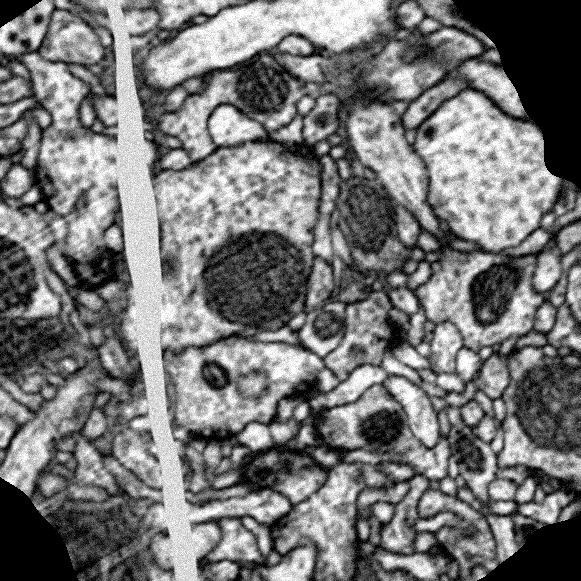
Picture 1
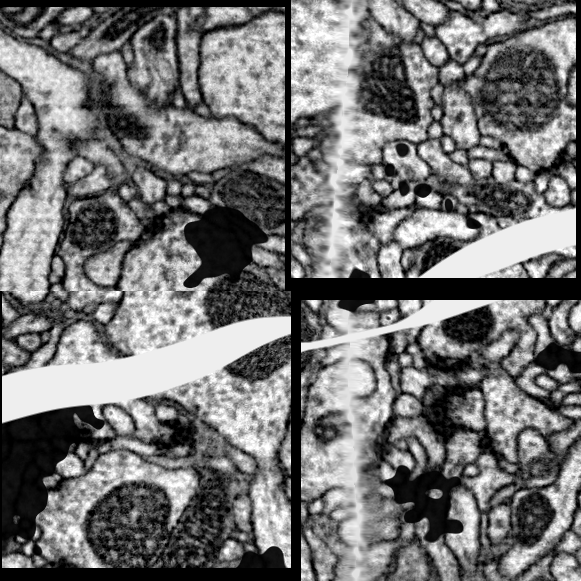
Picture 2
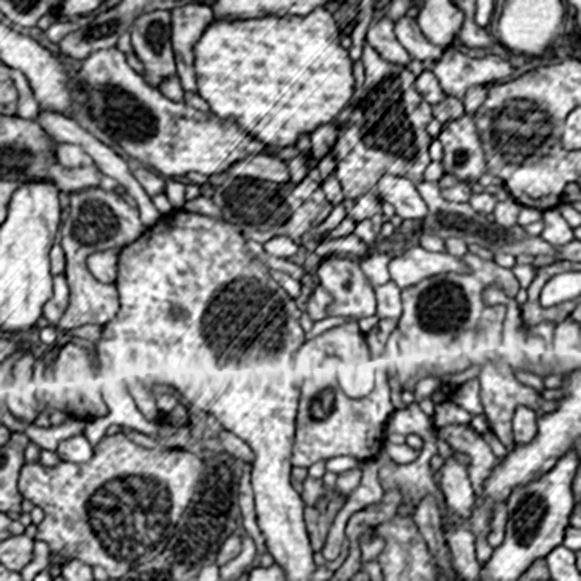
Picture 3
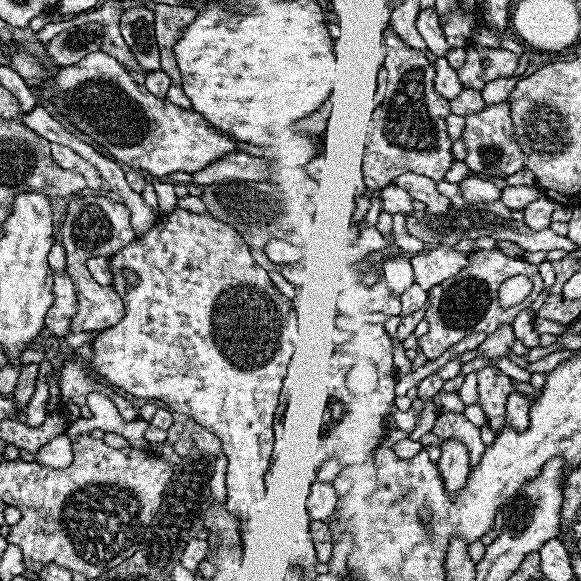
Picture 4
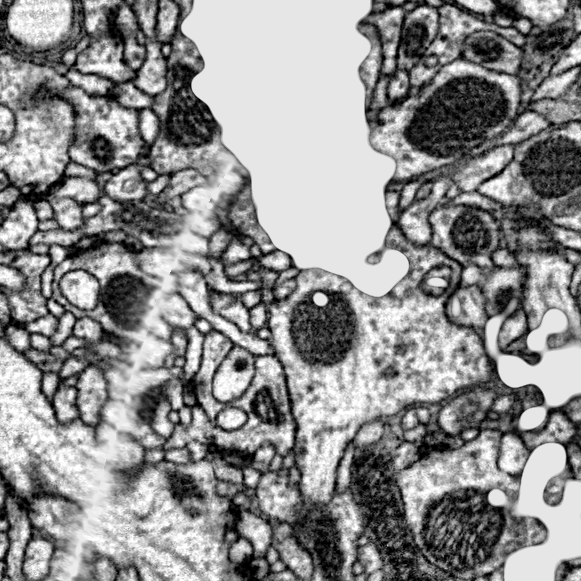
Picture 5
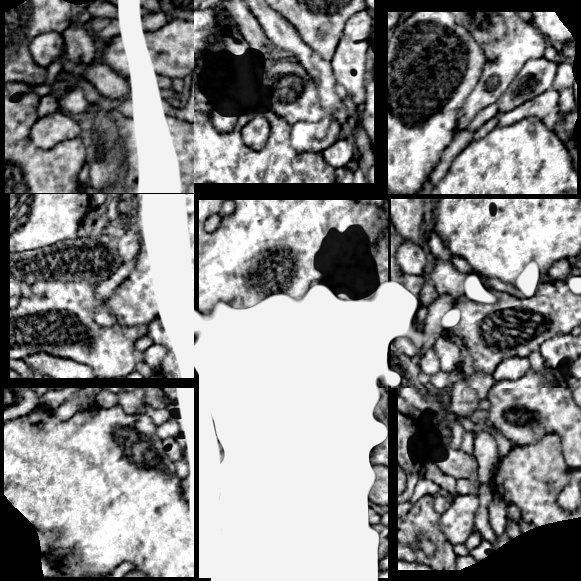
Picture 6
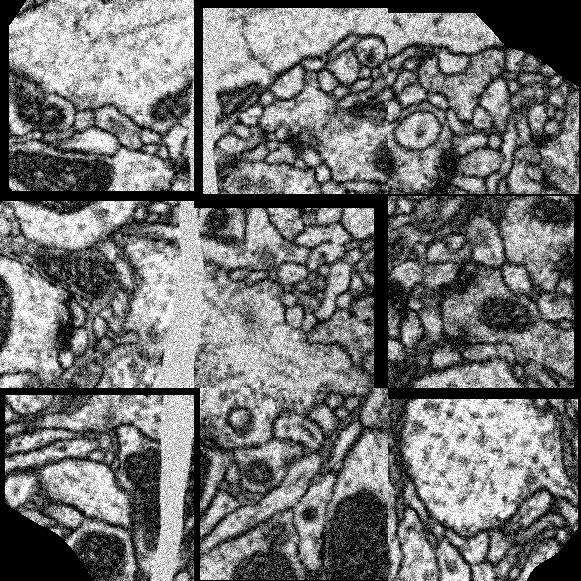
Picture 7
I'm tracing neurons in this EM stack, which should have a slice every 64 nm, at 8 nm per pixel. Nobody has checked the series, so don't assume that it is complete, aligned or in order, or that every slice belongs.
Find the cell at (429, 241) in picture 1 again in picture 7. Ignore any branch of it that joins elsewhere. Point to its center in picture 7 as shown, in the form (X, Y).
(393, 350)

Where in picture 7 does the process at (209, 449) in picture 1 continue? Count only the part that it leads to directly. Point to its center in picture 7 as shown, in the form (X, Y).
(250, 115)

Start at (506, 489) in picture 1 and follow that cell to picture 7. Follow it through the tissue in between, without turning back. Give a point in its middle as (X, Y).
(495, 99)

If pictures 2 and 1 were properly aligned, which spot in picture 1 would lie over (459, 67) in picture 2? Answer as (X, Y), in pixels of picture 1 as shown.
(544, 341)

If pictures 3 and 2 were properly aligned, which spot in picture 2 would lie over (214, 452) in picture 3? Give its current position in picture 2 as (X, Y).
(209, 461)

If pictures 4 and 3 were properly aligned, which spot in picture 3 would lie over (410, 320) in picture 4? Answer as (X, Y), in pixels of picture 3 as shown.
(386, 323)

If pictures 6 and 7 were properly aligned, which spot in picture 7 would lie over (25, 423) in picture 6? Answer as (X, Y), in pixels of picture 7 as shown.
(71, 88)

